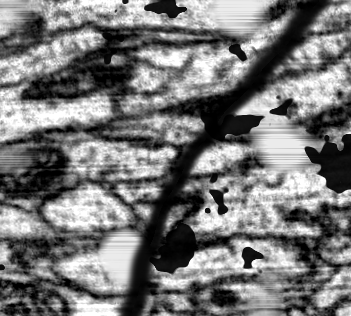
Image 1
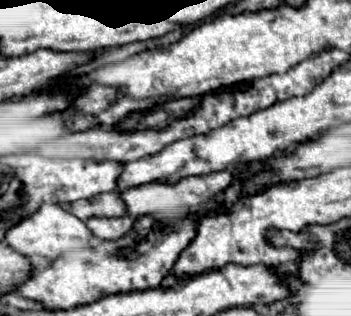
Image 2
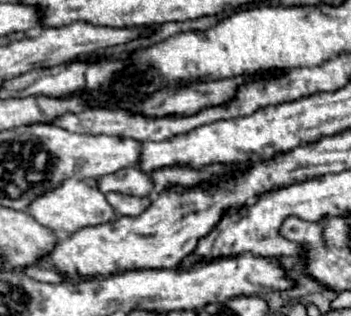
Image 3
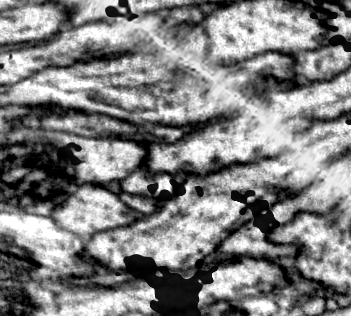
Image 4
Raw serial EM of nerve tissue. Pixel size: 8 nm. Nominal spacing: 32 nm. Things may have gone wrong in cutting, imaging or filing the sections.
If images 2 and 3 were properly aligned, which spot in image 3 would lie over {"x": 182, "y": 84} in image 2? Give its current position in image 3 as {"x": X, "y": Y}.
{"x": 213, "y": 68}

